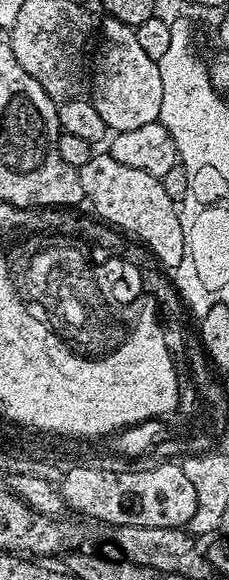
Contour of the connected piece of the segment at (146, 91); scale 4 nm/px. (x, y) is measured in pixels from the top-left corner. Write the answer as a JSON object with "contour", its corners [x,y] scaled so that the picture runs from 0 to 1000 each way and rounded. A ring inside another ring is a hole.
{"contour":[[[459,33],[454,78],[437,83],[437,98],[419,103],[419,126],[397,126],[393,171],[428,190],[445,210],[463,210],[476,226],[546,228],[594,224],[642,214],[677,214],[707,190],[707,128],[686,105],[633,93],[603,79],[603,66],[581,43],[524,34]]]}

